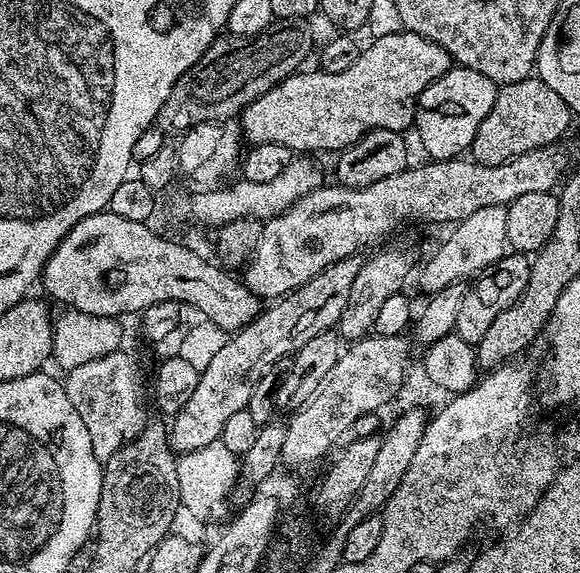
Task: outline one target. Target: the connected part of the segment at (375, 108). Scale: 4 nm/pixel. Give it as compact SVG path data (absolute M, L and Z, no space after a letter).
M405 31L376 37L369 43L344 71L299 71L248 103L240 114L247 142L280 143L295 154L315 155L321 149L347 149L373 129L402 133L411 128L420 95L450 70L452 58L444 47L424 39L424 35Z

